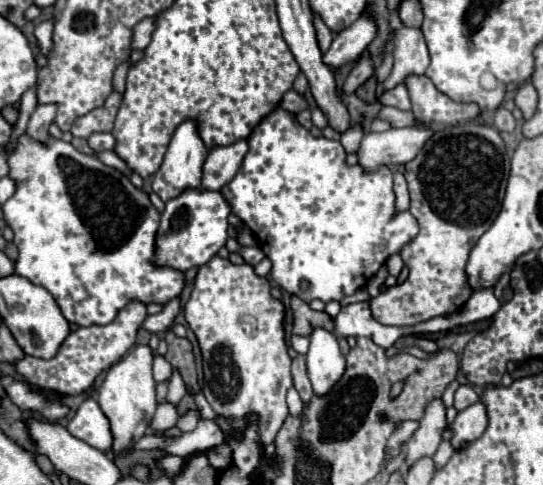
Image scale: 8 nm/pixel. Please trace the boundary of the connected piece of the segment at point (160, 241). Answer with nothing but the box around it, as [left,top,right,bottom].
[155,190,231,272]

